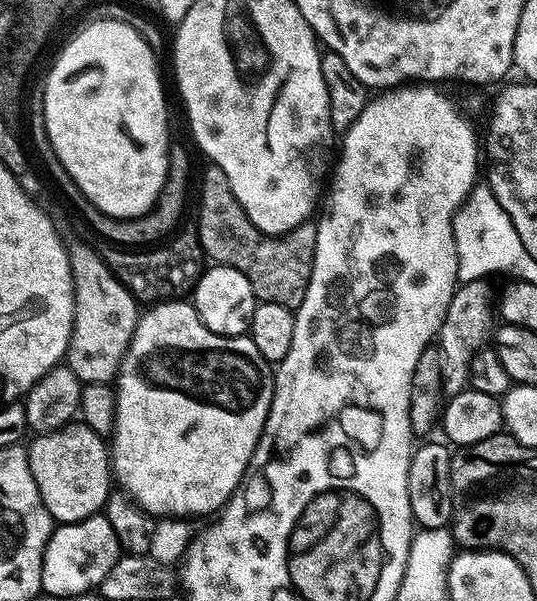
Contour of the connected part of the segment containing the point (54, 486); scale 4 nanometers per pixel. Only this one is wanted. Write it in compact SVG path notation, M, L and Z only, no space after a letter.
M73 421L57 431L45 431L35 436L32 444L27 444L28 464L34 477L34 485L38 485L38 493L57 524L82 521L86 517L103 512L104 502L108 500L114 476L110 466L110 447L105 436L94 433L82 421Z

